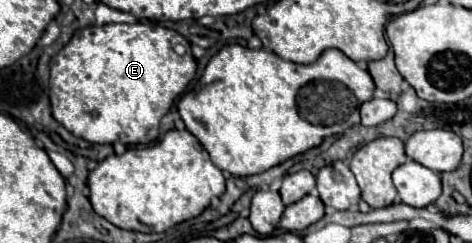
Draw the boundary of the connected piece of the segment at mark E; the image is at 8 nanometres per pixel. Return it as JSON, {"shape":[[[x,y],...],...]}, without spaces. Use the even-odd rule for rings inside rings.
{"shape":[[[135,22],[135,24],[105,24],[105,26],[87,26],[81,28],[73,34],[73,38],[69,40],[69,44],[51,60],[51,80],[49,80],[49,99],[52,108],[52,115],[59,124],[63,124],[71,134],[75,134],[77,138],[83,138],[87,142],[93,144],[113,144],[113,142],[123,142],[123,144],[139,145],[149,144],[153,140],[157,140],[159,136],[159,122],[161,118],[169,112],[171,104],[175,102],[175,98],[185,92],[185,88],[189,86],[189,82],[195,78],[197,72],[197,62],[191,54],[191,44],[175,30],[169,30],[165,26],[159,24],[143,24],[143,22]],[[175,44],[181,44],[185,48],[185,54],[179,56],[175,52]]]}

